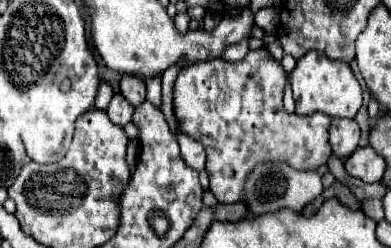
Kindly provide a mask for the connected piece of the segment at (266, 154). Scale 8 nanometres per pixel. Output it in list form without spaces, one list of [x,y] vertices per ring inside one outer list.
[[[265,48],[251,50],[239,62],[225,62],[221,58],[211,62],[197,62],[181,72],[181,82],[175,80],[173,90],[173,110],[183,134],[201,142],[207,152],[207,174],[209,174],[209,190],[221,204],[233,204],[241,200],[241,182],[245,182],[245,174],[257,166],[257,162],[289,162],[295,170],[315,170],[321,164],[327,164],[331,156],[329,146],[329,124],[331,118],[327,114],[315,112],[311,116],[295,116],[285,112],[283,108],[283,86],[285,86],[285,70],[271,58]]]

